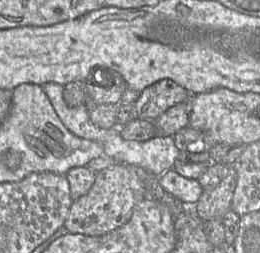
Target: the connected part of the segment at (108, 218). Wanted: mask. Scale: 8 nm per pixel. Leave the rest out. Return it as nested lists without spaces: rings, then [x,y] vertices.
[[[115,163],[95,173],[95,181],[89,191],[72,202],[63,227],[71,234],[104,235],[126,224],[134,206],[144,198],[142,172],[135,167]]]

